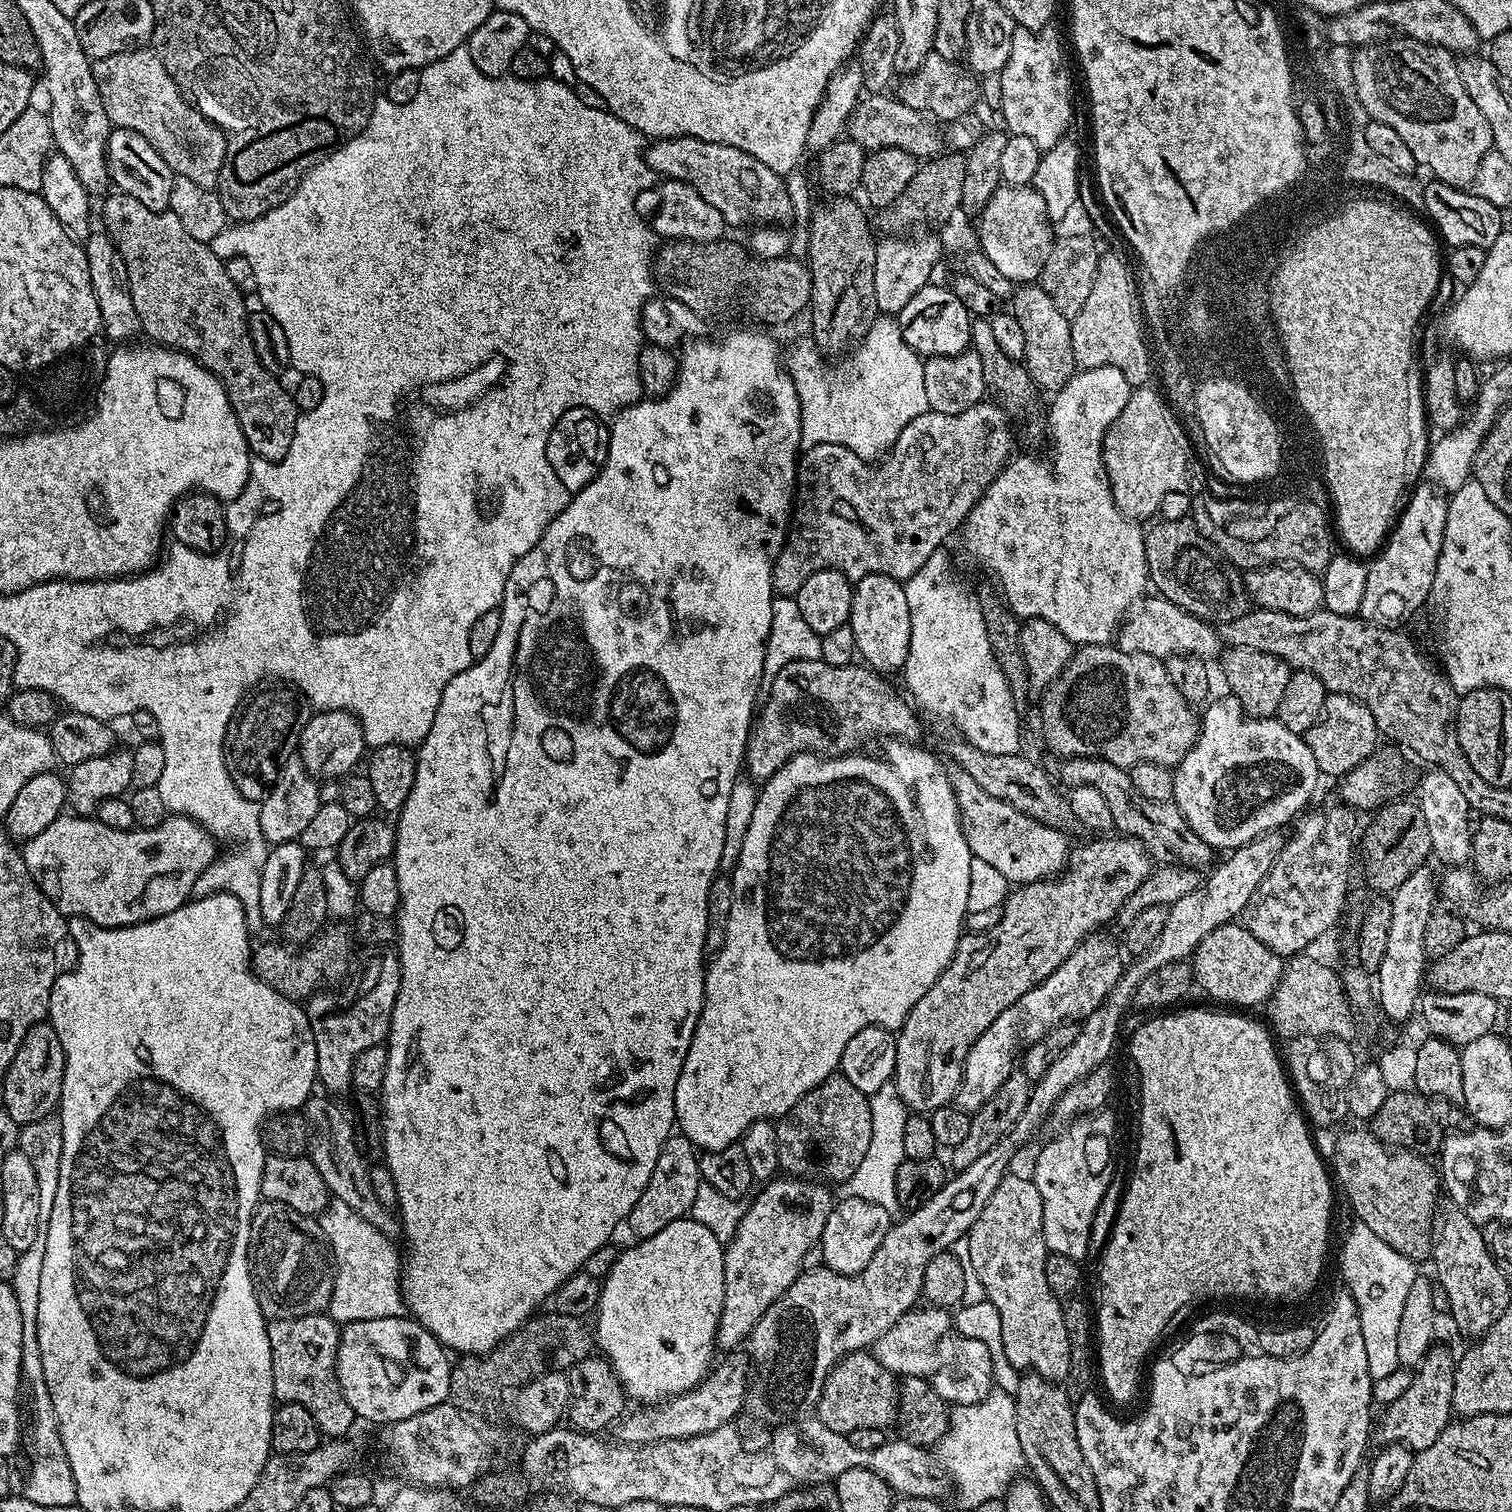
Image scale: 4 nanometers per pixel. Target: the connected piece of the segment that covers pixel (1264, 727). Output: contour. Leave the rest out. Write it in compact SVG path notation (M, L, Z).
M1223 695L1207 705L1208 713L1205 716L1203 713L1196 745L1189 750L1186 758L1182 758L1180 764L1175 765L1171 803L1182 810L1186 822L1190 822L1198 838L1211 844L1213 849L1233 850L1268 832L1283 829L1283 824L1293 819L1292 824L1309 807L1307 804L1322 781L1322 773L1301 733L1286 730L1286 726L1282 726L1282 722L1275 718L1259 720L1246 716L1236 696Z

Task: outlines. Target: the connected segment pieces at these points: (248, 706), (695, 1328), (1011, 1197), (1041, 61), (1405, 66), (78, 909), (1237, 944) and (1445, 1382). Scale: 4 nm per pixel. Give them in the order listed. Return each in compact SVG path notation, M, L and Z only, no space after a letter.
M291 686L264 687L257 687L244 697L240 707L232 715L232 720L228 723L228 733L224 735L226 770L236 789L248 800L257 802L263 802L268 797L270 790L278 782L282 766L299 749L300 735L310 715L309 705L295 688Z
M691 1218L675 1220L670 1222L670 1226L666 1226L666 1230L658 1230L658 1234L654 1234L645 1240L640 1240L636 1242L633 1248L626 1249L613 1262L612 1269L608 1272L608 1277L603 1277L600 1285L600 1300L596 1303L594 1313L595 1347L599 1349L604 1359L616 1371L616 1377L624 1387L625 1397L629 1401L645 1400L645 1405L652 1406L657 1402L664 1402L673 1396L678 1396L681 1392L688 1392L691 1388L700 1387L705 1377L708 1376L714 1364L712 1351L717 1351L718 1348L716 1331L722 1314L722 1306L724 1305L724 1250L725 1245L701 1223Z
M1008 1174L986 1202L985 1209L967 1232L970 1246L970 1272L984 1287L986 1300L998 1310L1002 1324L1002 1350L1010 1366L1024 1374L1035 1374L1044 1380L1063 1382L1070 1370L1070 1338L1066 1334L1066 1322L1061 1301L1046 1282L1044 1260L1049 1254L1042 1234L1042 1194L1027 1175Z
M1019 26L1014 30L1014 42L1010 46L1010 62L1000 73L1002 82L1002 102L999 115L1004 115L1003 127L1011 135L1030 138L1034 146L1047 150L1055 146L1059 140L1065 139L1068 123L1072 120L1072 80L1068 77L1068 64L1064 61L1064 52L1060 49L1060 40L1056 37L1055 27L1049 26L1032 32Z
M1396 38L1391 42L1373 42L1357 47L1351 64L1358 102L1368 117L1386 122L1386 126L1398 130L1402 142L1410 146L1410 154L1414 154L1417 165L1421 169L1429 168L1435 179L1441 180L1443 184L1471 185L1474 174L1478 174L1482 158L1493 151L1492 131L1490 122L1482 118L1482 110L1478 110L1470 94L1466 94L1466 86L1462 86L1457 57L1432 44Z
M62 814L57 820L50 822L50 826L46 826L46 830L42 830L42 834L23 841L22 848L24 849L22 849L22 855L24 857L26 870L32 875L32 881L39 886L41 892L44 892L51 898L52 905L55 906L59 912L64 913L65 917L82 916L89 925L98 928L128 928L131 924L141 924L147 920L162 918L166 914L170 914L188 903L192 896L192 888L198 882L200 875L202 875L210 865L216 863L218 859L216 847L218 847L216 837L211 836L200 824L194 823L189 816L169 815L160 825L156 825L153 828L136 826L131 830L125 830L106 826L98 818L77 816L75 814Z
M1243 923L1222 924L1198 942L1195 952L1190 957L1195 983L1204 987L1208 996L1221 1000L1221 1005L1241 1004L1252 1008L1255 1004L1267 1005L1272 999L1272 992L1278 986L1280 976L1286 967L1279 955L1275 956L1261 939L1244 927Z
M1433 1346L1415 1369L1409 1389L1397 1401L1383 1409L1384 1421L1379 1421L1378 1432L1388 1446L1411 1448L1413 1453L1426 1450L1426 1446L1434 1446L1434 1438L1442 1434L1442 1430L1453 1419L1452 1395L1454 1394L1454 1374L1456 1360L1448 1348Z

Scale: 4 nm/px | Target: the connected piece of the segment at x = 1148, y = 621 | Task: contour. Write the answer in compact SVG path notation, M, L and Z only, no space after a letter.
M1152 594L1141 599L1124 617L1114 644L1121 652L1141 652L1147 656L1161 658L1169 656L1209 658L1208 656L1216 655L1219 657L1222 652L1220 633L1208 624L1211 623L1192 615L1191 612L1164 599L1163 596Z

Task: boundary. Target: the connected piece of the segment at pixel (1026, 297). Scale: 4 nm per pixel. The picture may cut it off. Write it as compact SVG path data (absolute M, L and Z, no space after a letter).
M1036 282L1025 283L1015 289L1010 311L1018 318L1018 326L1022 326L1022 335L1026 338L1026 354L1022 363L1033 385L1040 390L1045 388L1048 394L1059 392L1078 370L1074 358L1072 322L1065 318L1062 310L1058 310L1058 306L1054 306L1050 294L1046 294L1046 290Z

